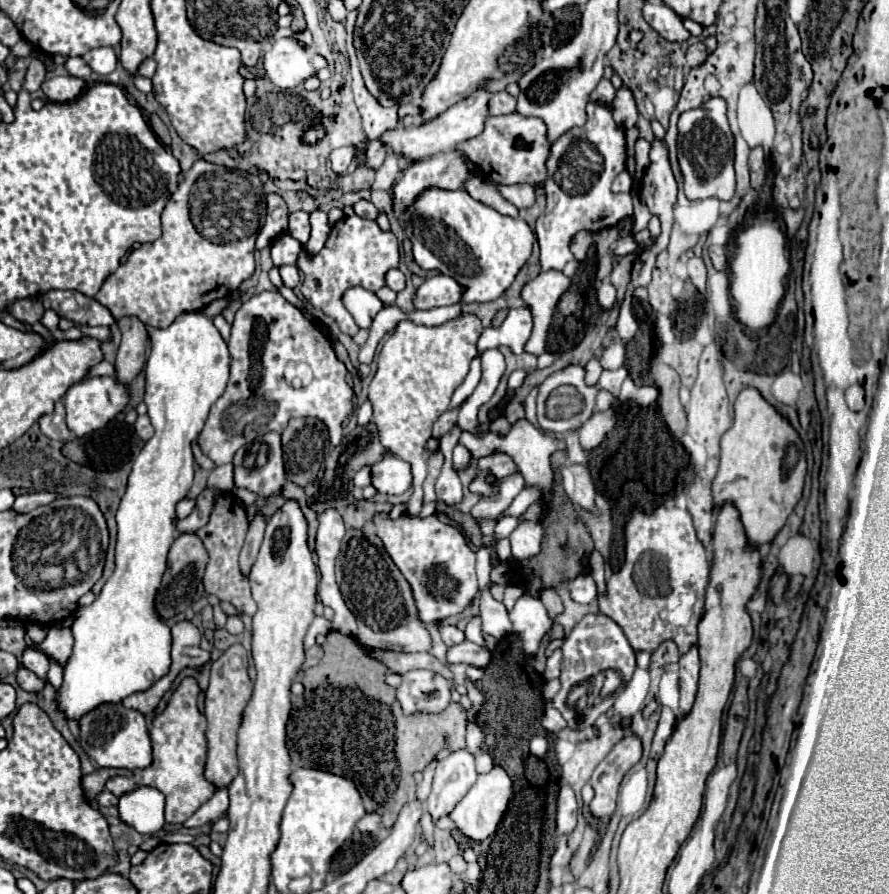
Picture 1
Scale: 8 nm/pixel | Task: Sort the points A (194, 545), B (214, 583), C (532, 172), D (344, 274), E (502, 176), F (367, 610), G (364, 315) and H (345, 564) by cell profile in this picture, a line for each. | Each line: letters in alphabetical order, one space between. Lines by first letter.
A
B
C E
D
F H
G

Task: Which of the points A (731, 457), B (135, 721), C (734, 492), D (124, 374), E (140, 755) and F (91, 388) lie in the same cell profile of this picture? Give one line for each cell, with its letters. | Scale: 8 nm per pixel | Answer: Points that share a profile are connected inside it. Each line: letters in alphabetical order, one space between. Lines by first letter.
A C
B E
D
F

